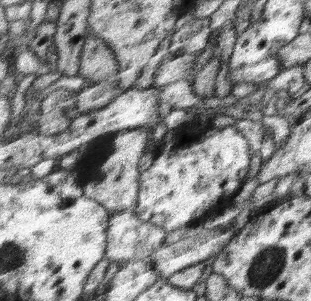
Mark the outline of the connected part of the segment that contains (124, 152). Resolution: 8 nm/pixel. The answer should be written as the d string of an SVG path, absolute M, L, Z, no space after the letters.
M154 126L135 130L126 130L117 134L104 135L88 144L79 147L79 160L75 166L87 181L86 195L99 201L111 215L123 212L135 212L139 207L141 195L141 159L149 151L148 145L153 137Z

